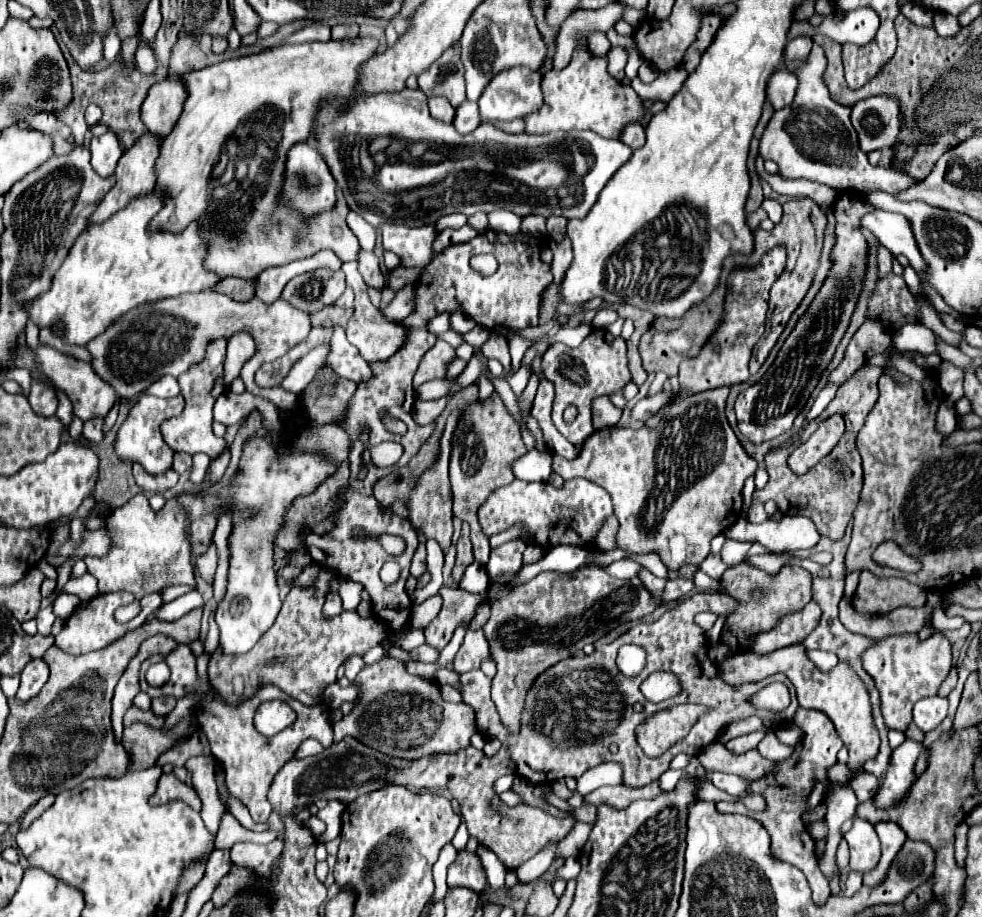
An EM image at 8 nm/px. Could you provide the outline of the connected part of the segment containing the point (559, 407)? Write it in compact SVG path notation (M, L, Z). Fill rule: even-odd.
M602 329L592 331L582 341L580 349L568 349L568 345L564 345L564 343L554 343L544 353L542 373L544 373L546 379L550 379L550 383L556 389L552 421L556 425L556 429L570 443L582 443L582 441L586 441L586 437L590 437L590 433L594 433L594 427L592 427L592 401L602 397L602 395L612 395L612 393L620 391L630 381L630 371L628 371L626 357L626 341L621 337L612 336ZM568 405L578 407L578 417L576 417L574 423L564 423L564 419L562 419L562 413Z

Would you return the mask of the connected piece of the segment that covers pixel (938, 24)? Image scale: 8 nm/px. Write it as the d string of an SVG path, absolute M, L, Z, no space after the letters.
M934 11L934 29L942 37L954 37L962 29L962 25L960 25L958 17L944 13L944 11Z

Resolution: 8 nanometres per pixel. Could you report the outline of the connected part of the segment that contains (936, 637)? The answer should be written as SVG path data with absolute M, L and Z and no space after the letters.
M900 633L874 641L862 653L862 665L874 679L880 693L880 709L890 729L906 731L912 723L912 707L924 697L938 695L940 685L952 669L952 643L942 635L934 633L930 639L920 639L918 633Z

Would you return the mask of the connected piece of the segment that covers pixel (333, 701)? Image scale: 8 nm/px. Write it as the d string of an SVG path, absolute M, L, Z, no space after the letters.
M333 683L323 693L323 700L331 709L337 709L346 701L352 701L357 697L359 686L350 685L346 688Z

